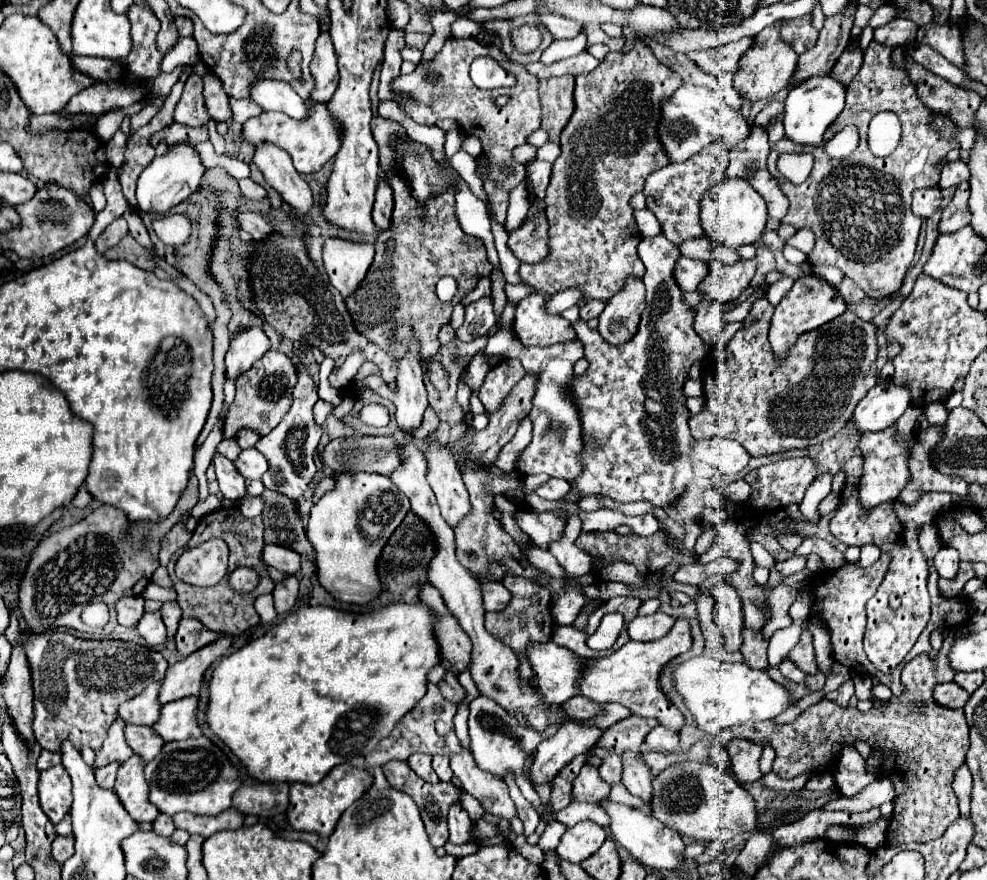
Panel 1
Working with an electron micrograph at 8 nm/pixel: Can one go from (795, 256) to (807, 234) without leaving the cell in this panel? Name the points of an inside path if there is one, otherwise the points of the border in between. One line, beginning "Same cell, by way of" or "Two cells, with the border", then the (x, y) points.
Two cells, with the border (786, 242), (789, 245), (792, 245), (794, 248), (799, 249), (799, 251), (803, 251), (803, 253), (808, 254)

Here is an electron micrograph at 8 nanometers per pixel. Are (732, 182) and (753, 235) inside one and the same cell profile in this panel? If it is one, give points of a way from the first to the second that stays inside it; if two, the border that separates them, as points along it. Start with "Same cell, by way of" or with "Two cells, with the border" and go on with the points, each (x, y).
Same cell, by way of (745, 216)

